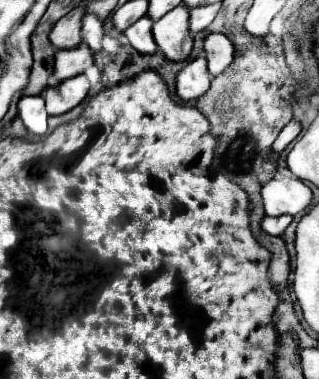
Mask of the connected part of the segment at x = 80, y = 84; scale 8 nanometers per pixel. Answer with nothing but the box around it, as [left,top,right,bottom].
[42,75,90,117]

